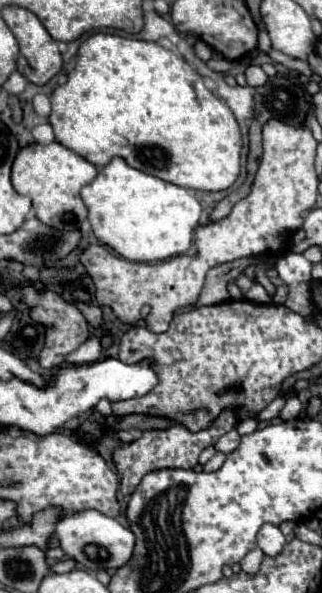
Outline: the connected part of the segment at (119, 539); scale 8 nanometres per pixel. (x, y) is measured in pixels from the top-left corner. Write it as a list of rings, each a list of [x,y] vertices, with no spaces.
[[[83,510],[73,516],[63,516],[57,522],[57,538],[61,542],[61,548],[67,556],[75,558],[83,568],[87,570],[109,570],[115,572],[117,568],[125,566],[135,548],[135,536],[129,528],[121,526],[115,518],[109,518],[97,510]]]

